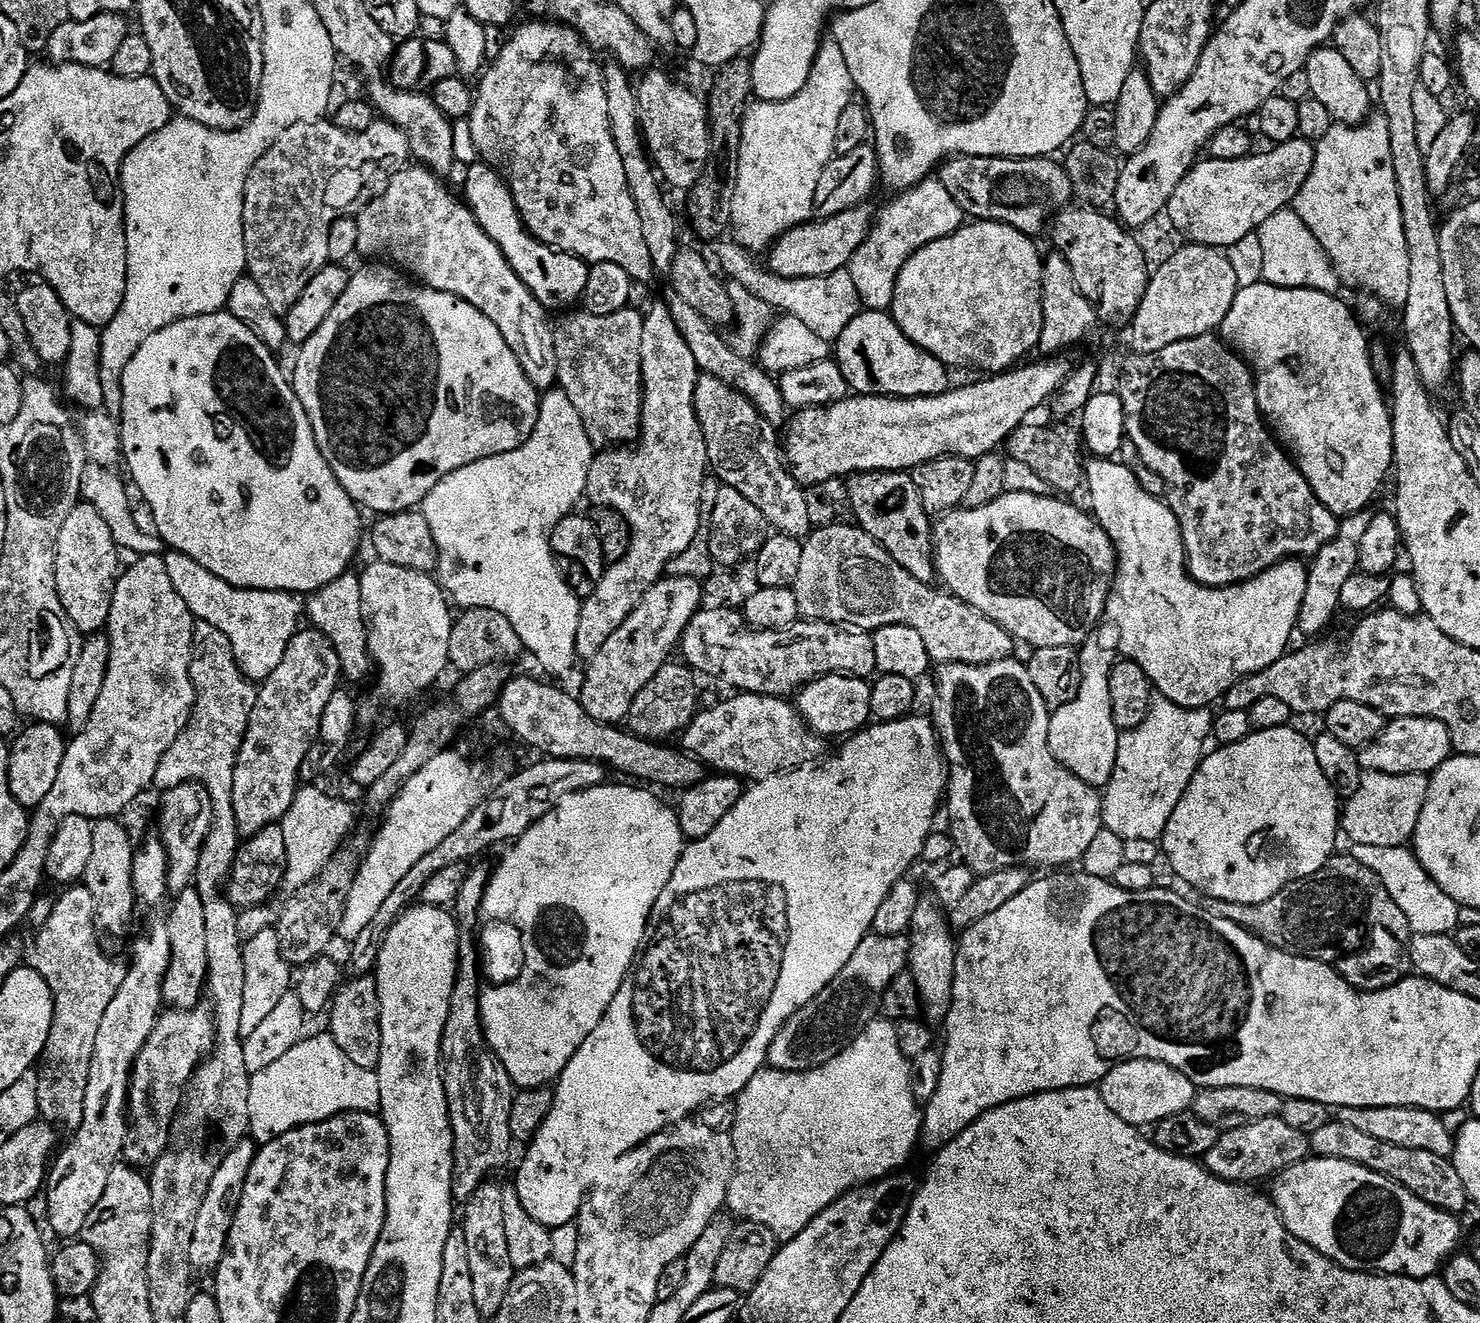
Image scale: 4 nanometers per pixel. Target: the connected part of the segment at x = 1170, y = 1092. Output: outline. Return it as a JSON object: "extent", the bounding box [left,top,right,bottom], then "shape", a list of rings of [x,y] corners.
{"extent":[1098,1060,1198,1126],"shape":[[[1121,1060],[1112,1065],[1106,1078],[1100,1081],[1098,1091],[1106,1106],[1127,1124],[1155,1126],[1159,1120],[1189,1111],[1196,1101],[1198,1089],[1190,1082],[1190,1078],[1186,1078],[1186,1074],[1174,1070],[1174,1066],[1153,1060]]]}

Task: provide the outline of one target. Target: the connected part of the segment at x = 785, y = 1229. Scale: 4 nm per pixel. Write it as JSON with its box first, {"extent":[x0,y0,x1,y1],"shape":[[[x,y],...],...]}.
{"extent":[727,1018,922,1242],"shape":[[[883,1018],[871,1020],[861,1032],[852,1039],[851,1044],[844,1048],[830,1062],[826,1062],[821,1068],[812,1068],[809,1072],[779,1072],[776,1068],[765,1066],[760,1069],[754,1078],[740,1092],[735,1101],[734,1119],[732,1121],[732,1137],[736,1147],[736,1173],[732,1175],[730,1190],[728,1191],[727,1211],[733,1217],[743,1218],[753,1224],[766,1226],[776,1236],[777,1241],[787,1242],[798,1234],[802,1234],[804,1225],[810,1223],[822,1210],[826,1210],[837,1200],[839,1196],[851,1190],[859,1188],[862,1184],[871,1184],[883,1180],[901,1171],[900,1167],[912,1156],[912,1151],[918,1144],[918,1125],[922,1120],[921,1105],[914,1098],[910,1086],[911,1063],[898,1050],[898,1034],[893,1021]]]}

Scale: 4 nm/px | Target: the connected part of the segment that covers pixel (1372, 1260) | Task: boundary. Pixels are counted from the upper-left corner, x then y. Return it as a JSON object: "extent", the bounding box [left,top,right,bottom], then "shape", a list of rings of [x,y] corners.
{"extent":[1270,1156,1460,1281],"shape":[[[1325,1156],[1305,1158],[1302,1162],[1279,1172],[1271,1184],[1270,1202],[1282,1218],[1284,1229],[1326,1258],[1343,1268],[1349,1268],[1351,1272],[1403,1276],[1409,1281],[1424,1280],[1435,1272],[1437,1275],[1444,1265],[1457,1255],[1460,1224],[1453,1213],[1422,1202],[1422,1198],[1410,1194],[1410,1190],[1395,1184],[1389,1176],[1371,1172],[1366,1166]]]}

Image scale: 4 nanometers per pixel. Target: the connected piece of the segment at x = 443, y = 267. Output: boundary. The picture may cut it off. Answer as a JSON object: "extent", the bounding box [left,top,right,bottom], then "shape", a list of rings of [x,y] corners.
{"extent":[355,166,558,390],"shape":[[[405,166],[383,185],[380,197],[373,204],[365,203],[355,217],[358,222],[357,253],[362,257],[373,256],[376,262],[387,262],[399,271],[415,278],[425,288],[433,288],[456,296],[460,300],[470,302],[470,306],[477,308],[506,338],[506,346],[514,350],[522,370],[530,378],[530,382],[537,390],[552,390],[557,387],[558,366],[556,365],[556,351],[554,350],[554,328],[548,325],[549,313],[532,297],[532,291],[518,278],[518,274],[508,265],[502,250],[482,230],[467,203],[461,202],[444,185],[445,181],[437,176],[431,168],[423,166]]]}

